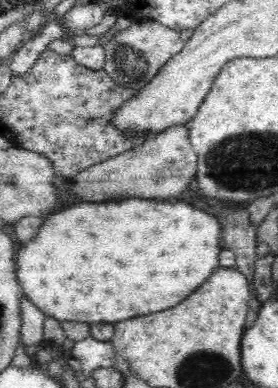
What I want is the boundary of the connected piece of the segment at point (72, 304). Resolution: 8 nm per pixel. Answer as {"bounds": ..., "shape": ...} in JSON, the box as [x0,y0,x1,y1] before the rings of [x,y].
{"bounds":[16,199,222,323],"shape":[[[122,199],[122,201],[110,201],[110,203],[80,203],[74,205],[66,211],[60,211],[56,215],[44,217],[36,239],[30,239],[28,243],[22,245],[22,249],[18,252],[16,259],[16,276],[18,282],[22,286],[22,293],[28,300],[32,301],[38,309],[42,310],[47,317],[56,318],[59,322],[75,321],[86,323],[116,323],[116,321],[124,321],[136,315],[148,315],[148,313],[158,313],[164,309],[170,309],[178,303],[182,303],[184,299],[188,299],[218,267],[218,257],[222,250],[220,243],[220,235],[222,235],[222,226],[220,220],[214,214],[202,209],[196,209],[192,205],[188,205],[186,201],[178,201],[178,203],[166,203],[166,201],[154,201],[154,199]]]}

